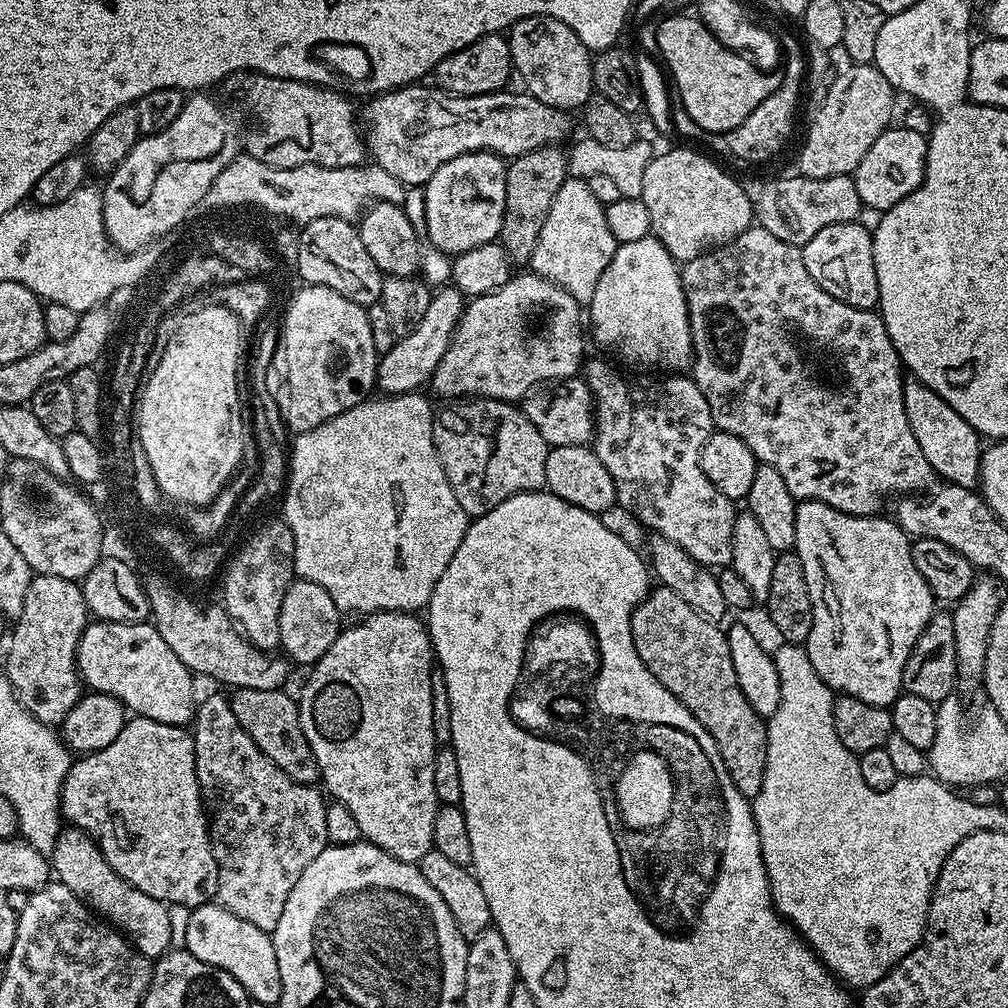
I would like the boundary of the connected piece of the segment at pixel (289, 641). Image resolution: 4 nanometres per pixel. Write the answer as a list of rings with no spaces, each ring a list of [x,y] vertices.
[[[293,579],[292,585],[286,590],[282,598],[282,606],[278,614],[278,628],[280,630],[280,648],[289,661],[297,660],[300,664],[311,666],[319,662],[322,654],[334,646],[334,638],[338,638],[342,631],[342,613],[334,606],[334,598],[309,580]]]

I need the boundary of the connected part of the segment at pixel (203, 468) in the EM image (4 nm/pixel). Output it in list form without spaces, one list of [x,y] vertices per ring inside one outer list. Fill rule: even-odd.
[[[215,303],[190,313],[177,326],[156,369],[147,373],[134,412],[134,432],[150,460],[158,486],[168,500],[177,500],[182,506],[189,506],[192,502],[211,502],[227,486],[243,462],[246,416],[239,402],[237,379],[242,366],[242,329],[231,310],[225,308],[223,303]]]

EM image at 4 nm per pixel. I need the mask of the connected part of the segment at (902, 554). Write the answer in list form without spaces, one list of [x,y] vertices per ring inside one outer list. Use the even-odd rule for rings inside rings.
[[[802,500],[796,505],[796,557],[802,562],[802,570],[806,570],[806,586],[810,586],[810,602],[814,610],[814,622],[810,626],[808,635],[808,657],[818,670],[818,678],[826,682],[826,686],[832,689],[833,693],[841,696],[853,696],[862,702],[870,702],[870,706],[888,708],[902,695],[904,683],[902,674],[906,670],[906,662],[930,618],[934,614],[938,601],[933,596],[930,586],[926,586],[926,578],[918,574],[918,566],[914,566],[912,557],[912,540],[898,527],[895,519],[883,520],[883,515],[874,516],[851,516],[842,510],[834,510],[834,506],[826,506],[826,502],[817,500]]]

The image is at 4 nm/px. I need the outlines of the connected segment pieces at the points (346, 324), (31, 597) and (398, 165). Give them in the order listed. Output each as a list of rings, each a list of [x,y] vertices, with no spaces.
[[[310,284],[300,286],[300,289],[292,296],[292,301],[288,304],[288,313],[284,316],[284,328],[279,329],[279,344],[276,348],[276,355],[272,360],[271,371],[274,373],[274,384],[280,387],[280,392],[275,393],[276,403],[280,405],[280,416],[284,419],[285,425],[289,429],[293,428],[293,433],[308,432],[312,428],[322,426],[322,422],[326,422],[330,418],[334,418],[338,414],[342,414],[346,410],[350,410],[354,406],[364,403],[373,395],[376,388],[376,362],[378,354],[374,350],[374,338],[370,338],[370,322],[368,321],[368,313],[361,305],[356,304],[353,300],[347,300],[342,294],[338,294],[334,290],[330,290],[326,286],[318,286]]]
[[[33,575],[22,614],[14,621],[12,645],[8,648],[6,675],[20,704],[38,722],[63,725],[66,714],[82,695],[76,651],[80,633],[88,627],[90,613],[84,601],[83,587],[77,581],[57,576]]]
[[[409,86],[406,88],[398,88],[390,92],[377,95],[376,100],[372,100],[368,104],[368,109],[362,112],[362,135],[366,141],[366,152],[369,157],[380,167],[386,170],[386,174],[394,174],[394,178],[398,178],[406,186],[423,186],[434,174],[434,170],[438,170],[438,166],[446,166],[446,162],[450,162],[450,158],[458,158],[467,152],[494,152],[501,158],[515,158],[533,152],[539,148],[551,148],[553,146],[563,145],[563,140],[572,132],[572,120],[567,111],[563,108],[555,108],[554,106],[546,106],[546,102],[538,102],[538,98],[534,98],[526,90],[520,92],[512,92],[513,90],[501,90],[499,92],[491,92],[490,94],[482,94],[481,96],[454,96],[446,92],[441,92],[435,86],[429,88],[420,88],[424,86]]]

